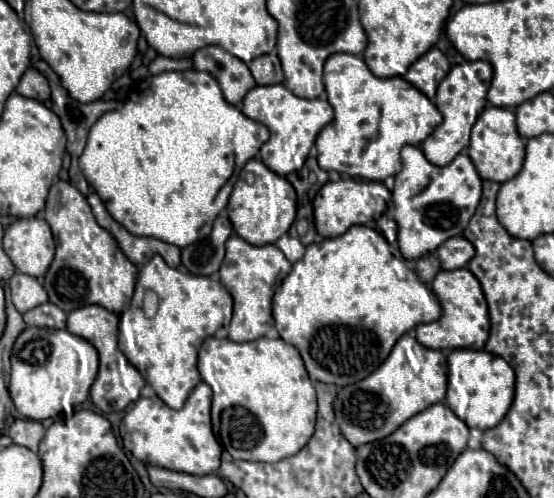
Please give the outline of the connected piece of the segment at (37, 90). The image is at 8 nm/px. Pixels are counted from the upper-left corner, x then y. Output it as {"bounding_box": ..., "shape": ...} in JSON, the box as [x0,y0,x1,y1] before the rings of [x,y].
{"bounding_box":[16,68,50,102],"shape":[[[28,68],[16,88],[16,92],[20,96],[38,100],[38,102],[46,102],[50,98],[50,86],[48,80],[36,70],[36,68]]]}

